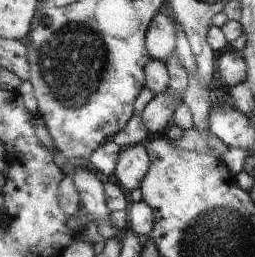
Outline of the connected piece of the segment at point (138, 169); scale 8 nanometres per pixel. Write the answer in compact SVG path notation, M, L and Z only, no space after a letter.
M138 143L120 151L114 176L117 183L129 194L130 191L140 188L150 168L151 157L146 146Z

